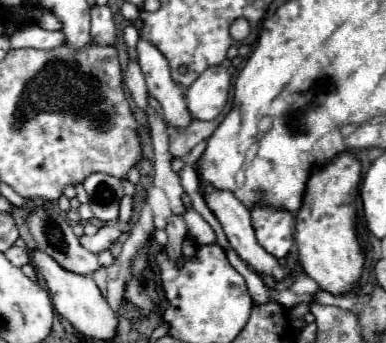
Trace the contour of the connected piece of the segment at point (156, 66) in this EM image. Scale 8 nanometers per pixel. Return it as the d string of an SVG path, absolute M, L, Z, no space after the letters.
M147 40L137 42L137 62L147 80L147 92L159 102L159 112L165 124L173 128L187 128L191 124L191 114L183 100L183 90L171 80L169 62L163 54Z

